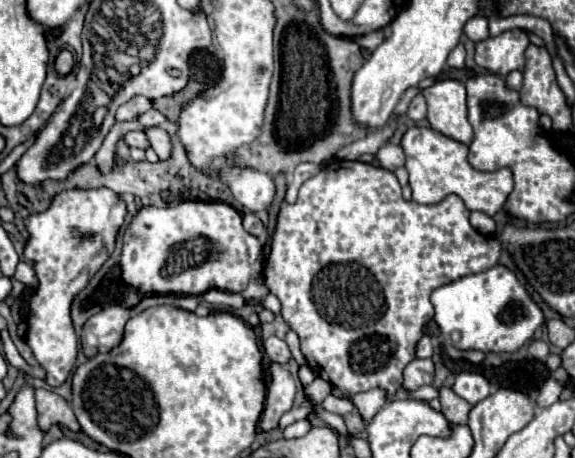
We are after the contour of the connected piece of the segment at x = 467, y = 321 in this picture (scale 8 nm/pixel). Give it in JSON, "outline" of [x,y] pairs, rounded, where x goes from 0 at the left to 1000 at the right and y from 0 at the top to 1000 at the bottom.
{"outline":[[[875,576],[757,629],[750,638],[750,659],[770,747],[795,764],[896,769],[920,747],[930,721],[948,703],[941,672],[923,655],[899,603]]]}

